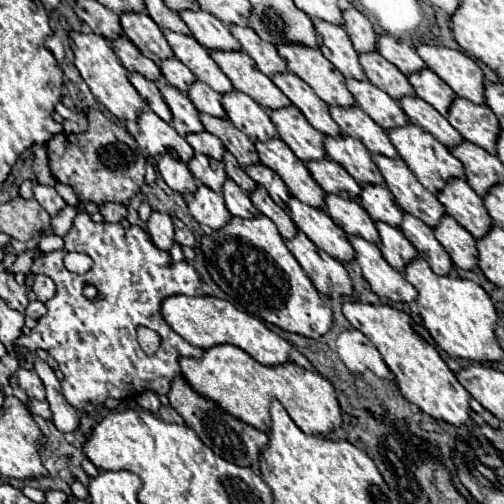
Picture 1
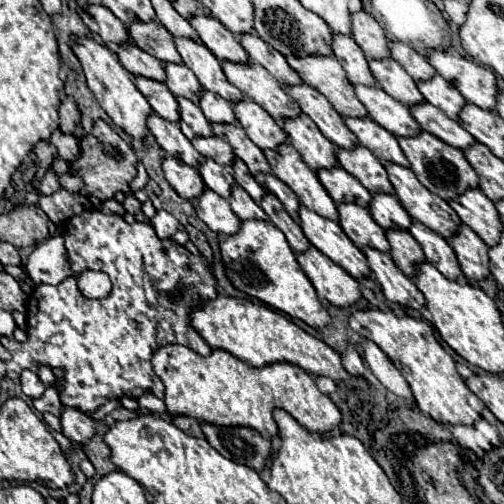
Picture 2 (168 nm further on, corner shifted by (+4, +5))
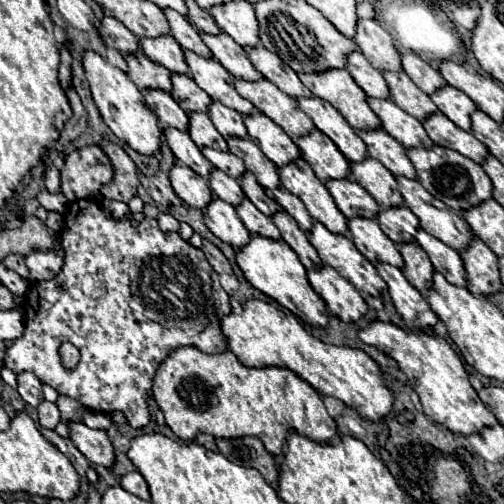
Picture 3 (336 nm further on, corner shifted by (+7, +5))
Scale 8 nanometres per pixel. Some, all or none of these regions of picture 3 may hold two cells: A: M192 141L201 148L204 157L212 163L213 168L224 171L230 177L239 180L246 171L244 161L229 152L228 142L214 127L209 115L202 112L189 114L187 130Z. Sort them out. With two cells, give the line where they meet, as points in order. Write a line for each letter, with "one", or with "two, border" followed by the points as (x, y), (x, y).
A: two, border (201, 148), (208, 146), (228, 152)

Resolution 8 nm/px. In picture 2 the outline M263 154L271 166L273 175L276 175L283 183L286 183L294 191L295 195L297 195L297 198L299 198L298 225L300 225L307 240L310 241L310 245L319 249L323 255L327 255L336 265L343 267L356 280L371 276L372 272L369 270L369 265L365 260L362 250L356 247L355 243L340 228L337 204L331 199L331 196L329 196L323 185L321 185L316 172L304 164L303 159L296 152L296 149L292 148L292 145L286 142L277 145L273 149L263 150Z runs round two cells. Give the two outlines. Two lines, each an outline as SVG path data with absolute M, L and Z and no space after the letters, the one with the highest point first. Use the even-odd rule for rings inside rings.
M288 142L263 150L271 172L294 191L300 204L321 217L338 221L337 204L319 181L315 171L304 164L296 149Z
M300 204L298 225L310 245L327 255L336 265L343 267L356 280L371 276L372 272L362 250L345 235L338 221L321 217Z

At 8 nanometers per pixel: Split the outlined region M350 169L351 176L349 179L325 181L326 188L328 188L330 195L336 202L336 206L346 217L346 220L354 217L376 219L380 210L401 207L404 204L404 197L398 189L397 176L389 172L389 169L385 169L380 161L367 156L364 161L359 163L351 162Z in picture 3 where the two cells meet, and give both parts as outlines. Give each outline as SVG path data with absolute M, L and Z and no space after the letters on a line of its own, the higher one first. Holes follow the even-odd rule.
M367 156L359 163L351 162L350 169L350 178L368 190L381 210L401 207L404 204L404 197L398 189L397 176L385 169L380 161Z
M352 178L331 179L325 181L326 188L332 195L336 206L346 220L354 217L376 219L381 207L363 186L358 185Z

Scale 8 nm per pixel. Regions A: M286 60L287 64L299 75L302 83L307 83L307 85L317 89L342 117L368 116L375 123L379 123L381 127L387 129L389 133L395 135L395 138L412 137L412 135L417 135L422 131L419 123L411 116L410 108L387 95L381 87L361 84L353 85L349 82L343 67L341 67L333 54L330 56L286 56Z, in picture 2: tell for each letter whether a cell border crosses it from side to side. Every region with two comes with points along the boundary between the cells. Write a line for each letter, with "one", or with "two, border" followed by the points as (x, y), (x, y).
A: two, border (353, 85), (353, 92), (368, 115)

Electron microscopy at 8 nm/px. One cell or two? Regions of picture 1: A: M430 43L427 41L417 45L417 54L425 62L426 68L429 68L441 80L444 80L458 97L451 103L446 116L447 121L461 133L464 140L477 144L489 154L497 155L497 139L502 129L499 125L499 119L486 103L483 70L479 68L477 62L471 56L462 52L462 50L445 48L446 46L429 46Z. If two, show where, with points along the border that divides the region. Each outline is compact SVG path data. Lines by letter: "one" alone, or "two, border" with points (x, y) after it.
A: two, border (458, 97), (465, 97), (477, 104), (485, 103)

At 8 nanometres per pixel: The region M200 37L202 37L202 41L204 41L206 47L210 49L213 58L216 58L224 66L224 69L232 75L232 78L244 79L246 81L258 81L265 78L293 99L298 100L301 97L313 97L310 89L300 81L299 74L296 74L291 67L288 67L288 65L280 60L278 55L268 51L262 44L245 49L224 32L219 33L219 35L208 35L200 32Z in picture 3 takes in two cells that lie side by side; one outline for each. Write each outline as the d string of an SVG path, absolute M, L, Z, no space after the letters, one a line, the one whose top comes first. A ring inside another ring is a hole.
M200 32L200 37L206 47L210 49L213 58L216 58L224 66L232 78L246 81L258 81L263 78L248 59L246 49L238 45L227 33L208 35Z
M262 44L247 48L246 52L256 70L263 78L274 83L280 91L297 100L301 97L313 97L310 89L300 81L299 74L296 74L291 67L280 60L278 55L268 51Z

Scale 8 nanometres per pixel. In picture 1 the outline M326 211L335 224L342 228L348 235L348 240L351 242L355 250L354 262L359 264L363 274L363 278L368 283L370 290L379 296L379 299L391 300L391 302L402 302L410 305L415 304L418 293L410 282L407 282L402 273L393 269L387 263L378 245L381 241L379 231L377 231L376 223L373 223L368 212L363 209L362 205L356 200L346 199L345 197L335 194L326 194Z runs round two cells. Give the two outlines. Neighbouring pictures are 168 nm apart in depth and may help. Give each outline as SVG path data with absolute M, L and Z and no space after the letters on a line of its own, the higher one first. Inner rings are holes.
M326 194L326 211L335 224L348 236L358 236L379 245L381 237L368 212L356 200L346 199L335 194Z
M348 236L348 240L355 250L354 262L359 264L368 287L379 299L415 304L417 290L405 280L402 273L387 263L378 245L358 236Z

